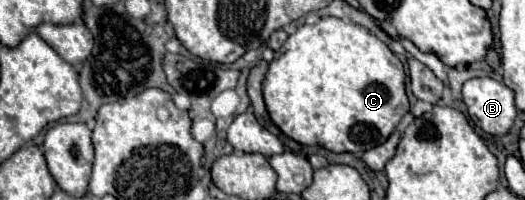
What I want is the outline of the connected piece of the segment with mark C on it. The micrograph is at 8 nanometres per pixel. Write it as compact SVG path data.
M321 17L313 25L299 27L281 45L267 67L263 81L263 99L271 121L293 141L317 145L335 153L365 153L395 131L401 117L409 111L405 95L405 71L389 47L371 35L365 27L345 23L337 17Z

